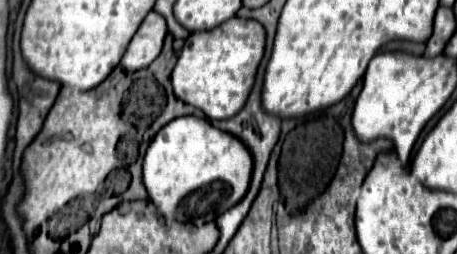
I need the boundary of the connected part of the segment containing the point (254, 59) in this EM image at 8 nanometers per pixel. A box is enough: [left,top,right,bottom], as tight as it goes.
[171,16,265,120]

